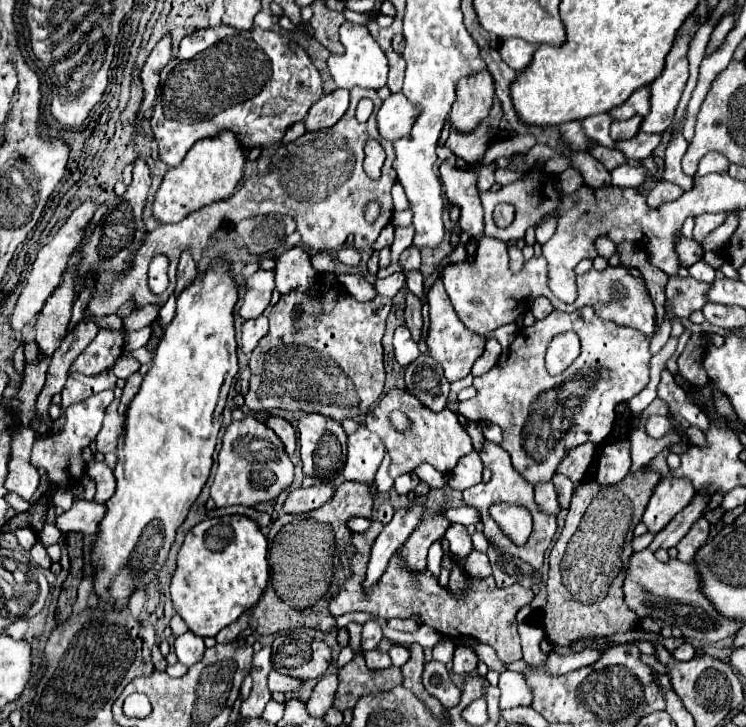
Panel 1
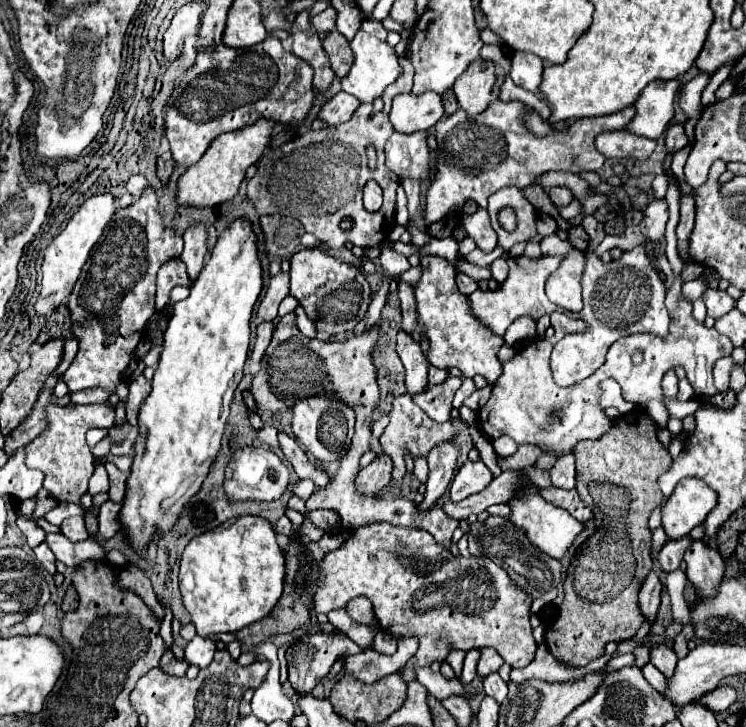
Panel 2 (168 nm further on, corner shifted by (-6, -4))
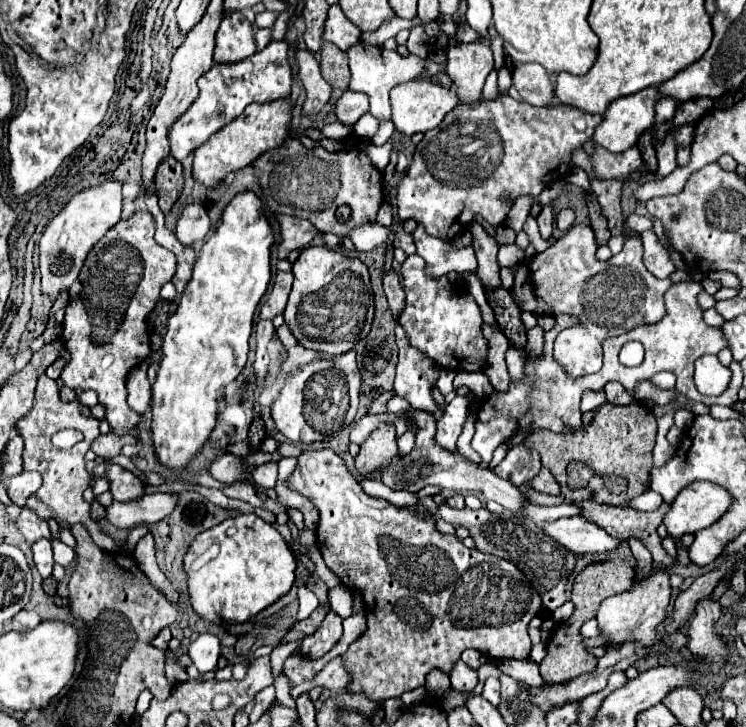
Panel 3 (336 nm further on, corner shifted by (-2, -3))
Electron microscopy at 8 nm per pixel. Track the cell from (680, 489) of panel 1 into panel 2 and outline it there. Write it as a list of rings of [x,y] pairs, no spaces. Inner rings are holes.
[[[687,477],[677,483],[671,497],[661,507],[661,525],[669,539],[687,535],[695,525],[703,523],[715,507],[717,495],[701,479]]]

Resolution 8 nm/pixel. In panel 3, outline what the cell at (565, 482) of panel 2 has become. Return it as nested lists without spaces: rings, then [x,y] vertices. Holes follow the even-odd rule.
[[[541,468],[539,474],[537,474],[533,480],[525,482],[523,488],[533,488],[533,490],[537,490],[537,492],[551,494],[551,496],[559,496],[559,494],[561,494],[561,492],[559,492],[559,484],[555,482],[553,474],[551,474],[549,470],[545,470],[545,468]]]

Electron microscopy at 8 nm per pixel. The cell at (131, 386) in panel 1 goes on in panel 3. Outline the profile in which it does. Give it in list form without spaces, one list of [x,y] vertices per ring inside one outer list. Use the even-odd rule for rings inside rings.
[[[143,362],[135,366],[127,376],[127,390],[129,390],[127,402],[139,414],[143,414],[151,402],[151,382],[147,380],[147,368],[149,366]]]

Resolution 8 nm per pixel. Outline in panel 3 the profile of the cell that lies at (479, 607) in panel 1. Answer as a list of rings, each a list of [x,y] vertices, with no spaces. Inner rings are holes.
[[[333,450],[303,452],[297,468],[287,478],[287,486],[309,498],[319,510],[317,546],[327,568],[365,598],[367,630],[341,656],[345,670],[351,674],[347,692],[363,692],[373,702],[397,698],[403,692],[425,686],[425,676],[435,668],[449,674],[467,648],[475,648],[497,660],[529,658],[531,640],[527,624],[537,616],[541,596],[513,562],[495,554],[469,550],[453,534],[439,532],[433,518],[425,518],[425,514],[409,510],[409,506],[397,508],[387,500],[365,494],[349,474],[343,458]]]

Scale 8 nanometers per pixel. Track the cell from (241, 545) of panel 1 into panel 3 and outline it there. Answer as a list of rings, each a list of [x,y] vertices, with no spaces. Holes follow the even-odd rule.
[[[239,514],[197,534],[185,554],[191,604],[201,618],[215,624],[245,622],[277,602],[291,590],[295,568],[297,560],[287,540],[257,514]]]

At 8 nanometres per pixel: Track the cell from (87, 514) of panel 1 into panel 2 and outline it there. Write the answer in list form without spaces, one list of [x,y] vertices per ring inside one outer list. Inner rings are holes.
[[[105,501],[99,507],[99,515],[97,515],[97,523],[99,523],[99,533],[105,539],[111,539],[117,531],[119,531],[119,523],[117,523],[117,515],[121,511],[121,503],[113,503],[113,501]]]

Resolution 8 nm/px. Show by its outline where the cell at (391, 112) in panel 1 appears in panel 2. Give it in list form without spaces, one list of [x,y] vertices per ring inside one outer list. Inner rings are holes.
[[[433,91],[423,95],[397,95],[389,113],[391,125],[397,133],[415,133],[431,129],[443,115],[441,97]]]

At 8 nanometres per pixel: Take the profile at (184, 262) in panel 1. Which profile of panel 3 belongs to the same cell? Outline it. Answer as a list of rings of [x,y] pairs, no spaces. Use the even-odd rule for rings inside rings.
[[[197,202],[187,204],[177,222],[179,242],[185,246],[195,246],[197,242],[201,242],[207,236],[209,230],[211,230],[211,220],[207,216],[205,206],[201,206]]]

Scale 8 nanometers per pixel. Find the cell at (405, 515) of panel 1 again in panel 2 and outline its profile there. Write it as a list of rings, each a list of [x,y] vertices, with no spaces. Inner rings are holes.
[[[441,443],[441,445],[433,447],[427,455],[427,463],[429,463],[429,481],[425,483],[425,487],[427,487],[425,497],[417,505],[419,513],[425,513],[433,505],[437,505],[439,499],[443,497],[443,493],[447,491],[447,487],[453,479],[455,463],[457,463],[457,447],[451,443]]]

